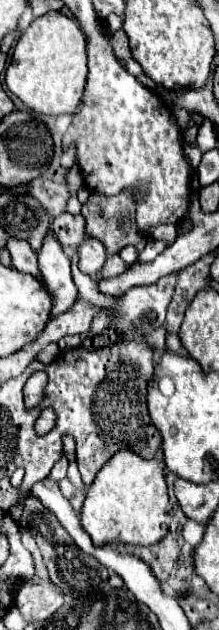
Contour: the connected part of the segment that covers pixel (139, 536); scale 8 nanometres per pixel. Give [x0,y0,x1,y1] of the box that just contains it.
[80,452,172,546]

